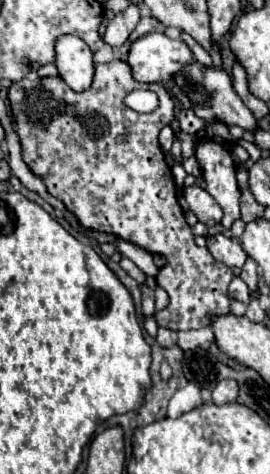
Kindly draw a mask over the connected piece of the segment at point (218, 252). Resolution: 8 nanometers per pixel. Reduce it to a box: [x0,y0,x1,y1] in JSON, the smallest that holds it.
[206,234,246,268]

